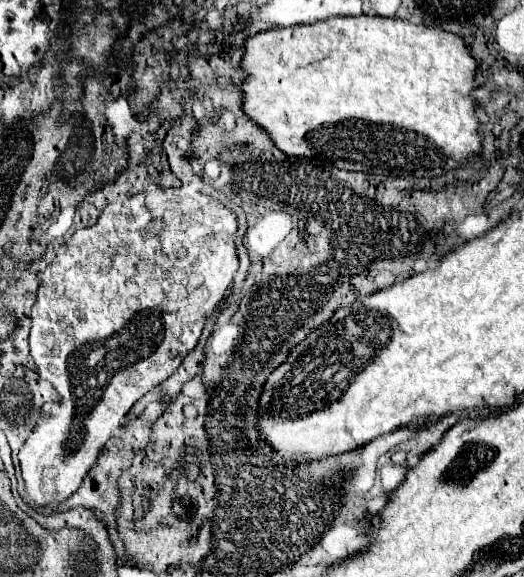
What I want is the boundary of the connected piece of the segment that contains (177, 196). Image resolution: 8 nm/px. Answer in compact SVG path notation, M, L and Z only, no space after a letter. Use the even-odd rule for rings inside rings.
M159 188L155 192L137 194L137 196L131 196L127 200L111 202L101 212L97 224L73 232L65 240L65 244L57 250L55 260L47 266L47 270L41 278L41 284L39 284L39 290L37 290L37 302L31 310L31 320L33 320L31 334L29 334L31 356L33 356L37 368L39 368L39 376L49 380L55 386L55 390L59 394L59 400L47 402L47 404L41 406L41 416L39 416L33 432L21 444L21 450L19 450L21 476L23 476L23 482L25 482L25 498L29 502L33 502L35 506L47 508L47 506L61 504L69 496L73 496L77 492L77 488L81 486L85 474L89 474L89 470L97 464L97 458L99 458L101 450L105 448L105 444L123 426L123 418L127 416L131 406L141 396L145 396L149 390L153 390L163 380L167 380L179 368L185 354L195 348L195 344L201 336L201 330L205 326L207 314L211 314L217 308L217 304L225 296L225 292L227 292L227 288L229 288L229 284L231 284L231 280L237 272L239 260L237 260L237 248L235 248L235 232L237 232L235 214L231 210L227 210L221 202L213 200L211 196L205 196L205 194L185 196L177 188Z

